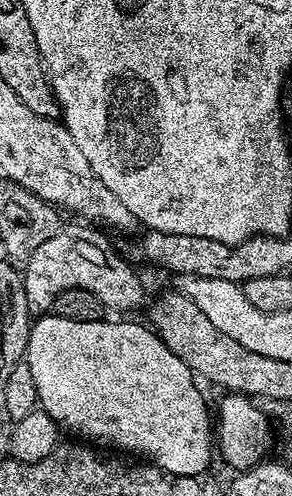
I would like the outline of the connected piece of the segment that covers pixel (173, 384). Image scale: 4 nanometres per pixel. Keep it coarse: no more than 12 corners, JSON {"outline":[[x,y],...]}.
{"outline":[[43,315],[25,359],[60,430],[199,477],[196,374],[135,321]]}

